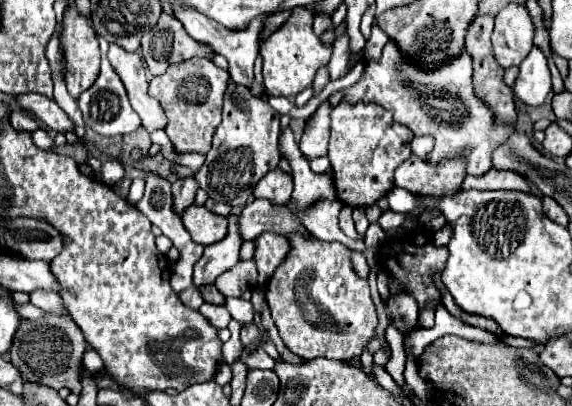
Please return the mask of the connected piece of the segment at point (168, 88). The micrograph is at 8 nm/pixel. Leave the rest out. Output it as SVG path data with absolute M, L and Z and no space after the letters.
M207 58L201 60L183 60L161 76L155 76L149 82L149 96L155 98L167 116L165 132L173 146L179 152L209 152L213 132L221 122L221 94L219 94L219 68Z

